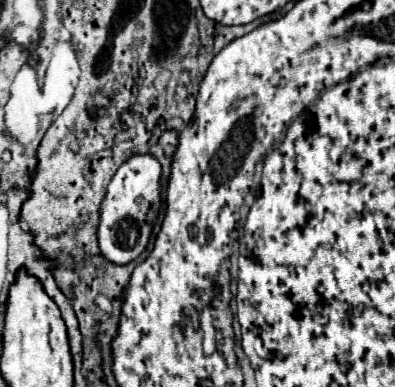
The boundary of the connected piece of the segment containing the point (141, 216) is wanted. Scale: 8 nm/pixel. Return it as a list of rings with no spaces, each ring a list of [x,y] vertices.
[[[135,155],[117,169],[115,177],[107,185],[97,227],[99,249],[107,261],[125,265],[137,259],[139,253],[145,249],[161,207],[159,179],[161,179],[161,165],[151,155]]]

